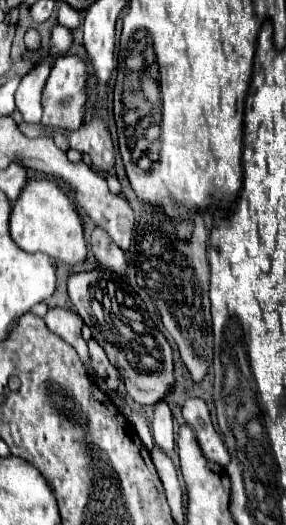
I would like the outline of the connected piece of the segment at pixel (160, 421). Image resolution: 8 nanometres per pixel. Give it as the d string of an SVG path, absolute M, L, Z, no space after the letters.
M160 401L154 405L154 417L152 417L152 435L160 449L170 453L174 449L174 425L172 425L172 413L166 401Z

